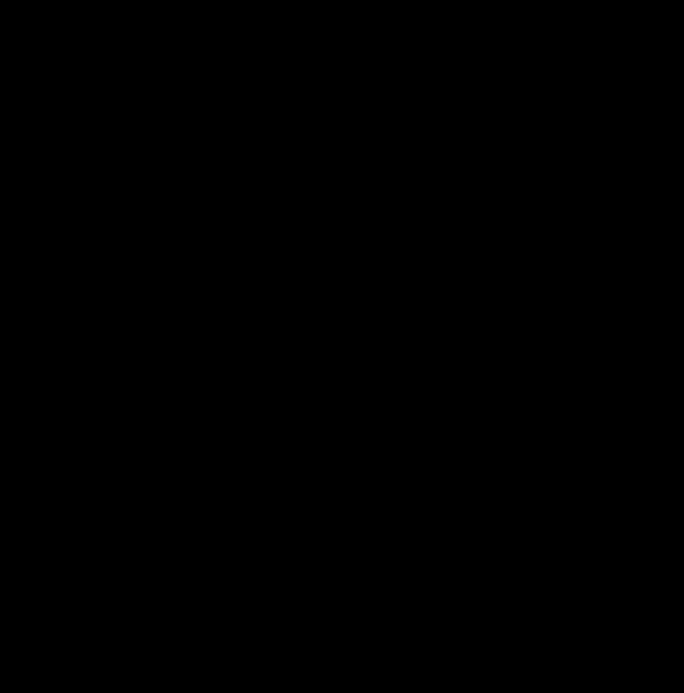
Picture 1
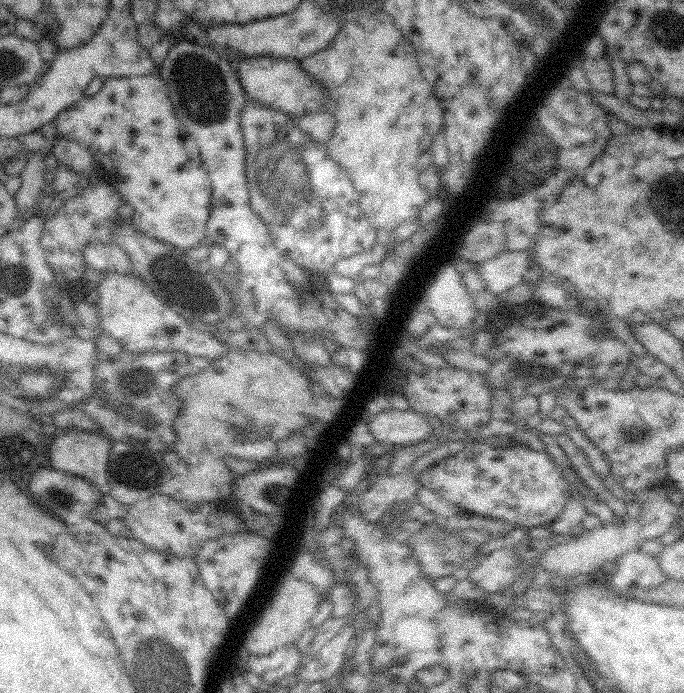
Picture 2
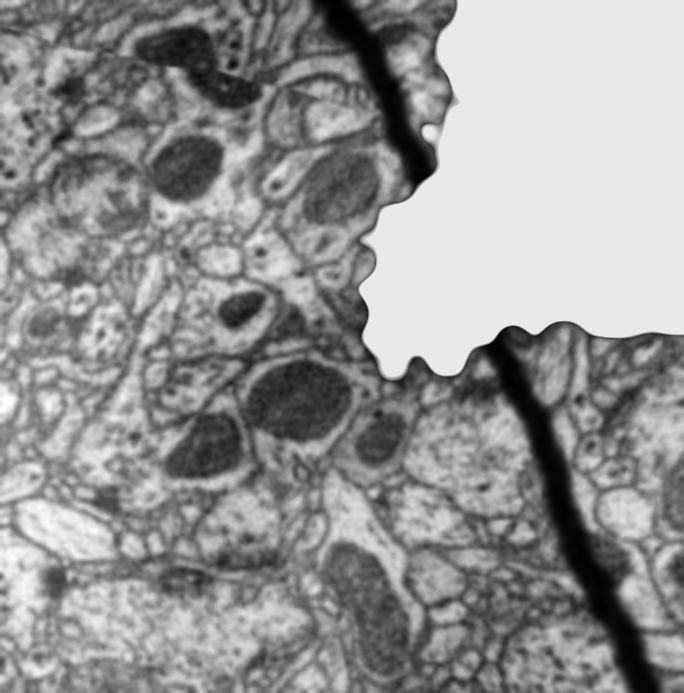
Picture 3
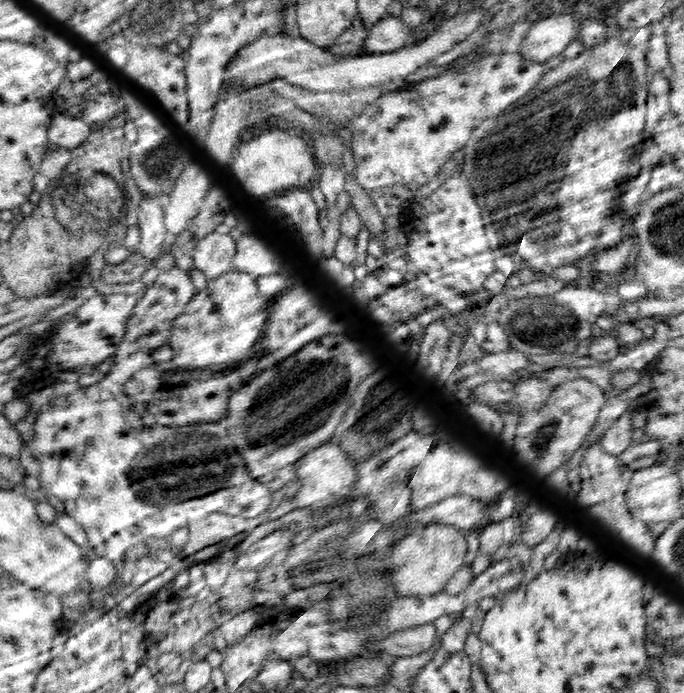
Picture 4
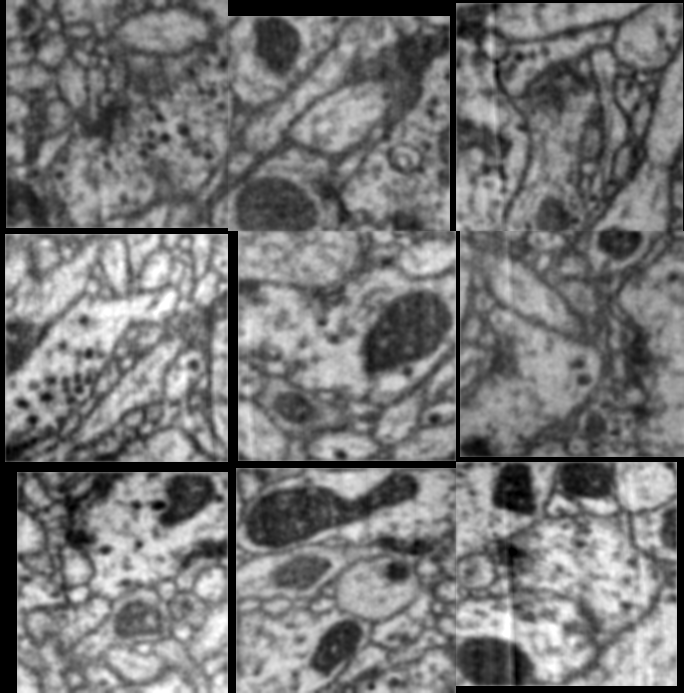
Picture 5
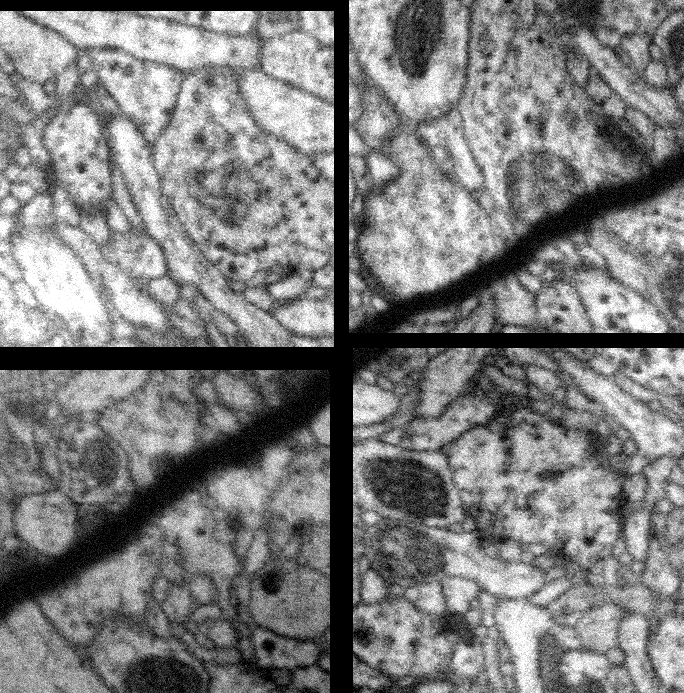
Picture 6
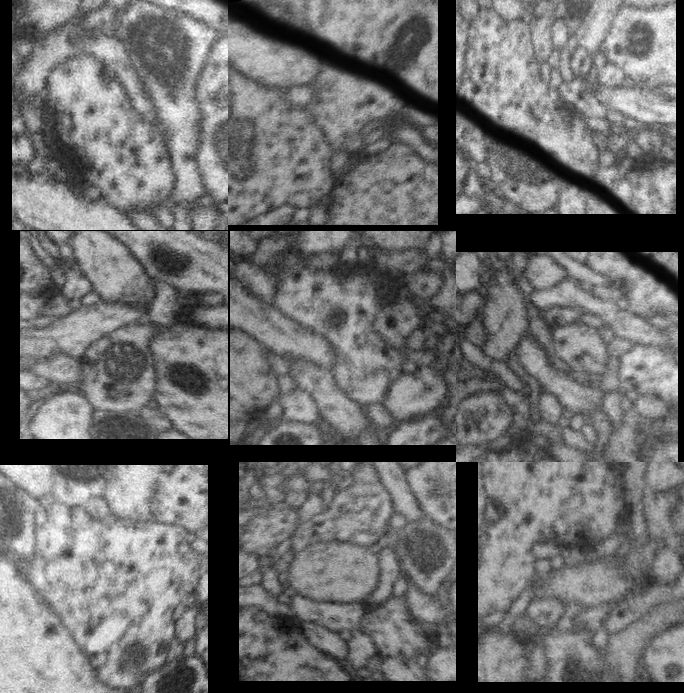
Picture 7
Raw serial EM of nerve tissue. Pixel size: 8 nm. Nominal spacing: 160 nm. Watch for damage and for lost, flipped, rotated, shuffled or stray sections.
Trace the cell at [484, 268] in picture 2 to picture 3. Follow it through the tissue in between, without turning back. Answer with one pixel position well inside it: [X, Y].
[224, 261]

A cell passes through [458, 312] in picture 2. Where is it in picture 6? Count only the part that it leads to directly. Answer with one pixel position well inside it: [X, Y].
[445, 377]

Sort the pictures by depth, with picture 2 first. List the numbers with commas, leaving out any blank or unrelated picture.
2, 7, 6, 5, 4, 3

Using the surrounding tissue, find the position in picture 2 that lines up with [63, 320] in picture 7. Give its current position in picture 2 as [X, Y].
[62, 342]

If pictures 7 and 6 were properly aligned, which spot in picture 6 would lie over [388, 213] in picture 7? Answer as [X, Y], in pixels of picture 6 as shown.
[421, 259]

